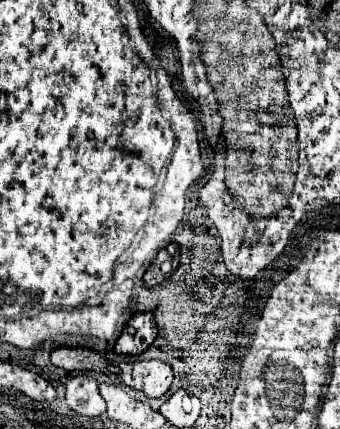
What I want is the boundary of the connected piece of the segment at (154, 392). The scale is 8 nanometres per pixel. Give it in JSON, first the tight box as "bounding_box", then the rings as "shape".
{"bounding_box":[121,360,173,398],"shape":[[[157,360],[123,362],[121,370],[121,382],[133,390],[143,392],[149,398],[163,398],[173,382],[171,366]]]}

